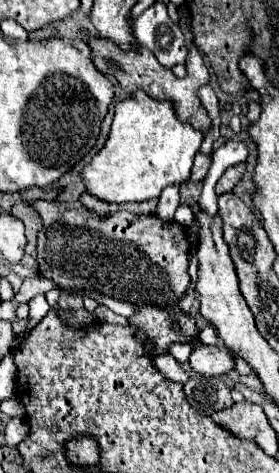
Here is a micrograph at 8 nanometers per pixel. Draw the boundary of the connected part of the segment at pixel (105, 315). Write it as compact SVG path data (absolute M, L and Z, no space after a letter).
M99 306L95 310L95 316L101 320L101 322L107 322L107 324L117 324L117 326L129 326L129 320L125 316L119 316L115 314L113 310L109 310L107 306Z

